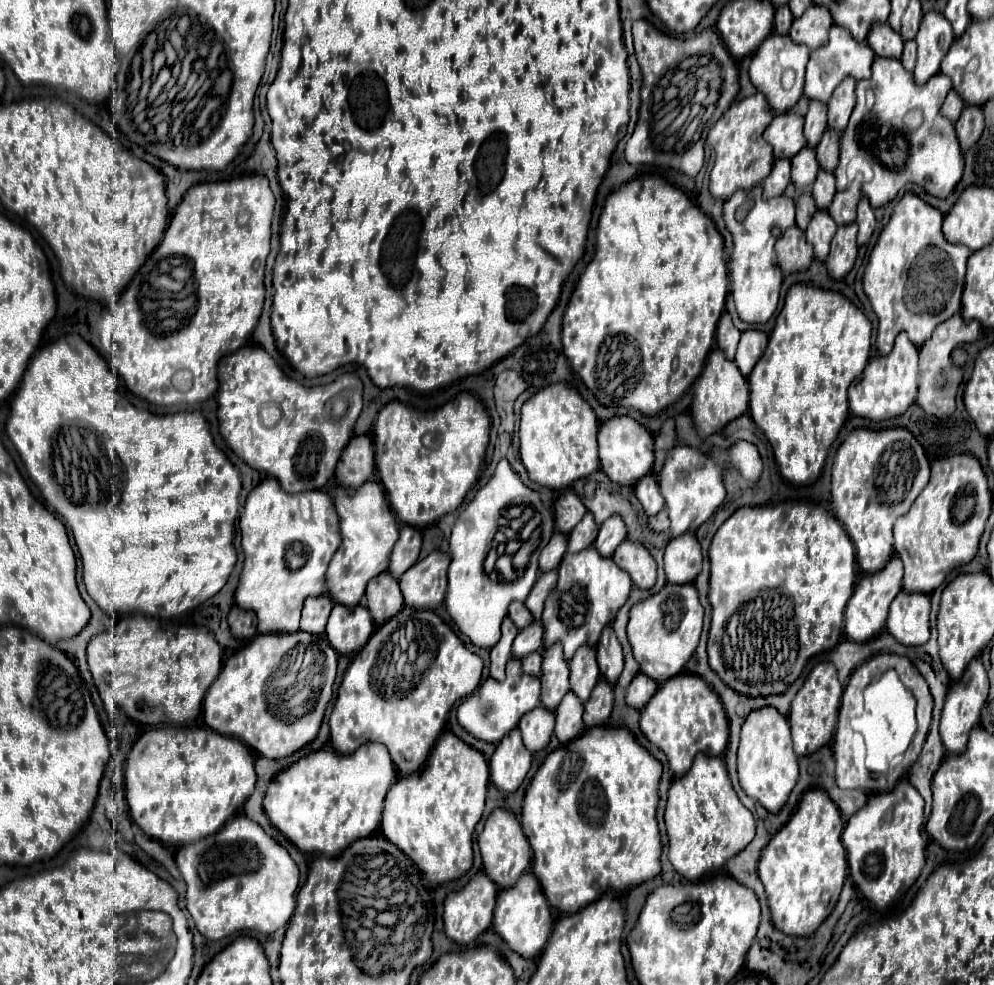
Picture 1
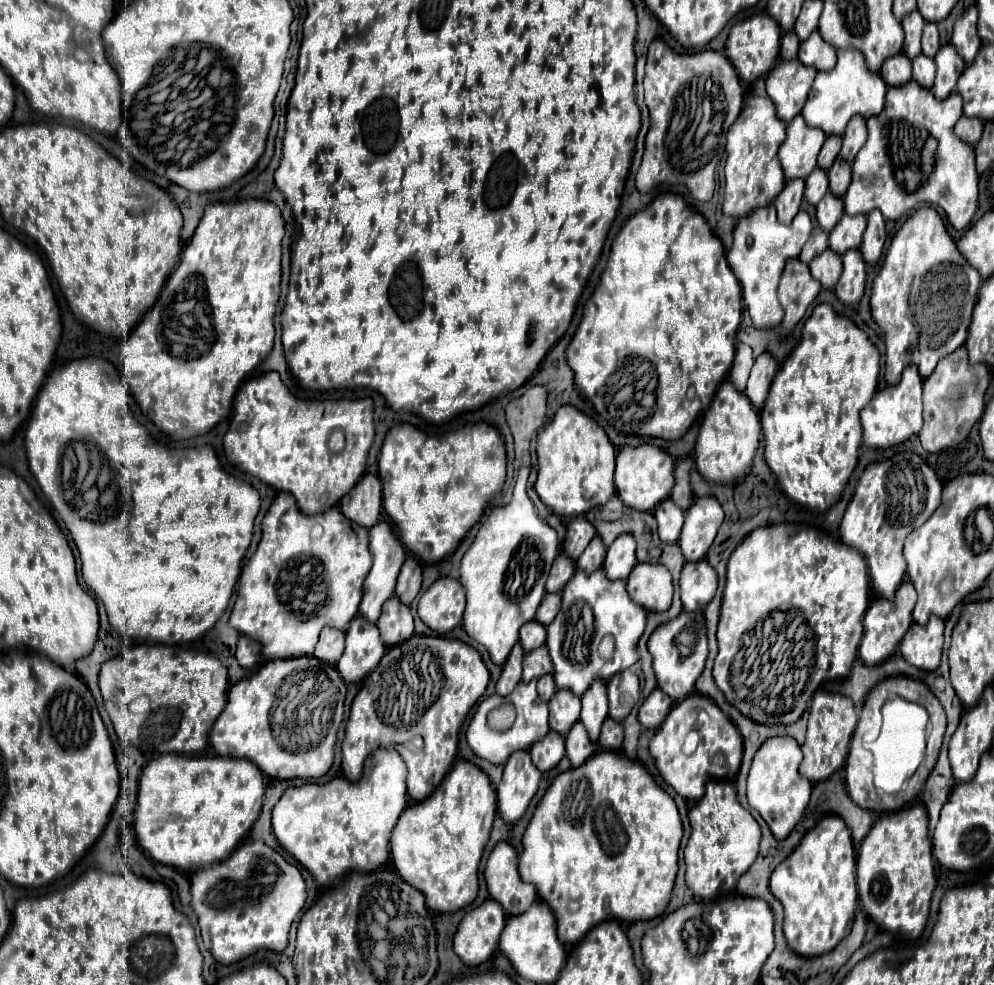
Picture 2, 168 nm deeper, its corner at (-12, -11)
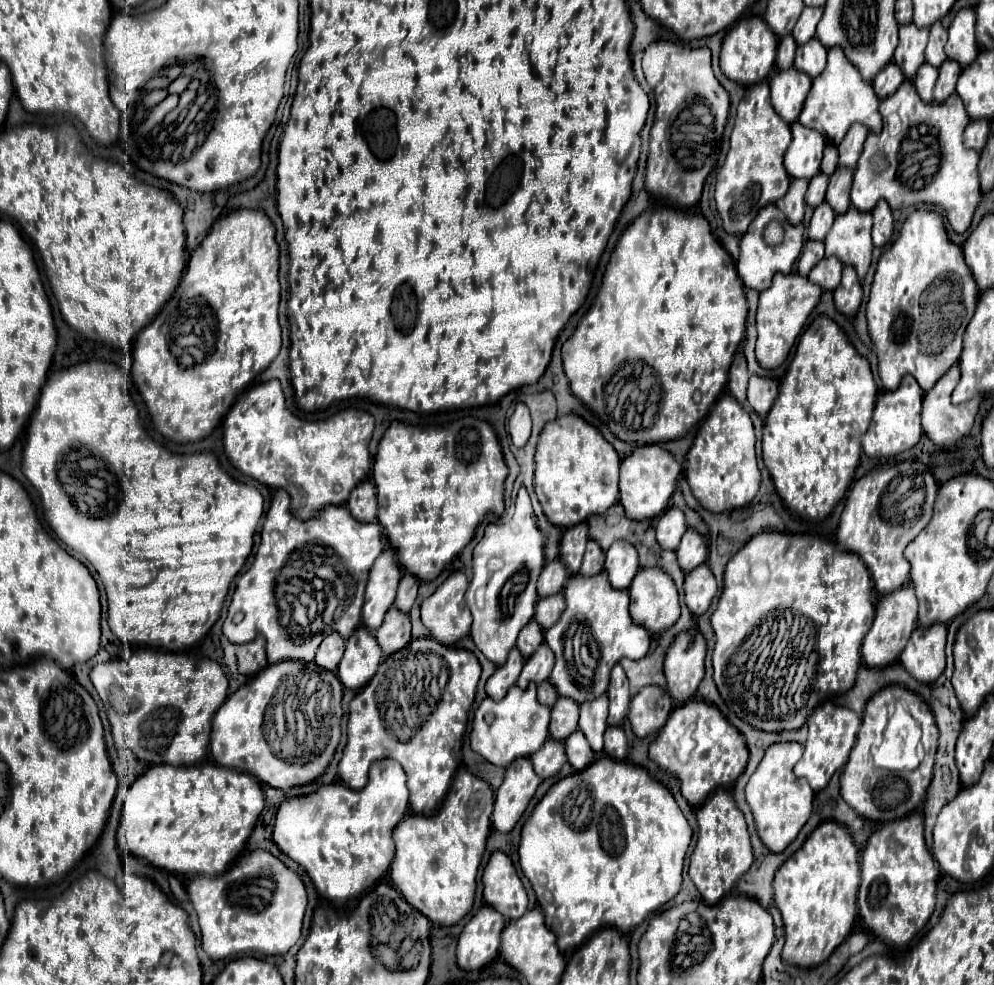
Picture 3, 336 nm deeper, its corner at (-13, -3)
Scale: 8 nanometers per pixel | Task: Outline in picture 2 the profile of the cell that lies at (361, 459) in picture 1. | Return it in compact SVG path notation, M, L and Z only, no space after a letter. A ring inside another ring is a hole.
M375 475L361 477L361 483L341 499L341 511L355 523L373 527L381 521L381 481Z

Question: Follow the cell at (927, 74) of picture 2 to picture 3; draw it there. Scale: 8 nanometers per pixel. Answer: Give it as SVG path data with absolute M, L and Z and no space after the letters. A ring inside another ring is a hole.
M924 63L924 65L918 69L918 75L916 75L916 79L914 79L914 85L916 85L916 89L918 89L918 95L920 95L922 101L926 101L926 103L932 101L932 89L934 89L936 77L938 77L938 69L932 67L930 63Z

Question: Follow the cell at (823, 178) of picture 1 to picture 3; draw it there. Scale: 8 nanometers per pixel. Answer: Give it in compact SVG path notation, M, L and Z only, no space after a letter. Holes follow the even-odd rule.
M824 201L820 203L816 209L814 209L814 215L812 215L812 221L808 225L808 235L810 239L818 239L818 241L824 241L826 233L830 231L832 223L834 223L834 209Z

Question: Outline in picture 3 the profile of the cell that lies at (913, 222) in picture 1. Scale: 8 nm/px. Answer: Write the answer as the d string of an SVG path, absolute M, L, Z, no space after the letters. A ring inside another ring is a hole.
M932 209L912 211L902 223L898 237L886 247L886 251L878 259L866 307L868 331L876 347L878 369L884 389L896 389L900 379L906 373L910 373L916 377L920 387L928 391L950 369L950 365L954 365L960 359L962 337L968 321L974 315L976 301L978 301L976 281L964 261L962 249L950 241L942 223L942 215Z

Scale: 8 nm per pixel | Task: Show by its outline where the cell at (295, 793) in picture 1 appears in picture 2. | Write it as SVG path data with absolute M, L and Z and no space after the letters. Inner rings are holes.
M381 749L381 753L373 755L365 765L365 775L357 783L349 783L345 777L337 777L325 785L303 785L291 787L273 807L273 833L279 845L289 851L313 877L321 887L333 887L351 871L377 871L389 861L389 837L391 831L407 807L407 765L405 761L389 749Z

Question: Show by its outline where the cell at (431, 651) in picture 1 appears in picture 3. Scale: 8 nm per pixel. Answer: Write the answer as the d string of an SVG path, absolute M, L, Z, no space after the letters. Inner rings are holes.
M422 637L422 639L412 639L404 649L388 655L382 665L378 667L378 673L374 675L374 679L370 679L370 683L366 683L366 687L362 687L358 691L358 695L350 701L350 719L348 719L348 743L344 747L344 755L338 763L338 773L340 773L340 779L342 783L346 783L350 789L362 789L368 781L368 769L372 765L372 761L376 759L384 759L384 757L390 757L390 759L396 759L402 767L404 767L404 773L408 775L408 789L410 789L410 805L412 805L412 811L414 813L434 813L438 803L442 803L442 797L446 797L448 789L450 789L450 783L452 783L452 777L456 773L456 769L460 767L460 749L462 749L462 735L464 735L464 729L466 729L466 721L468 721L468 711L474 703L474 697L476 697L476 685L480 681L480 675L482 675L482 667L480 667L480 661L476 659L476 655L472 651L466 651L466 649L458 649L458 647L446 647L442 643L438 643L436 639L432 637Z

